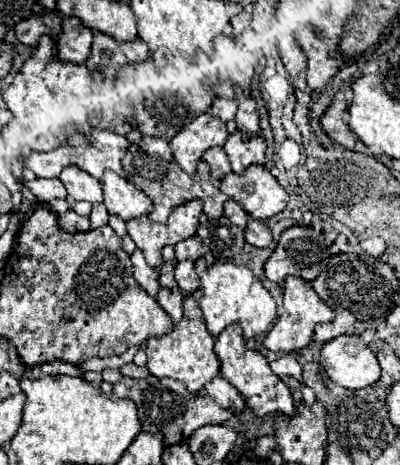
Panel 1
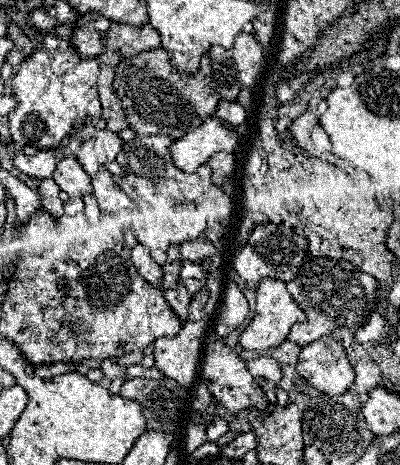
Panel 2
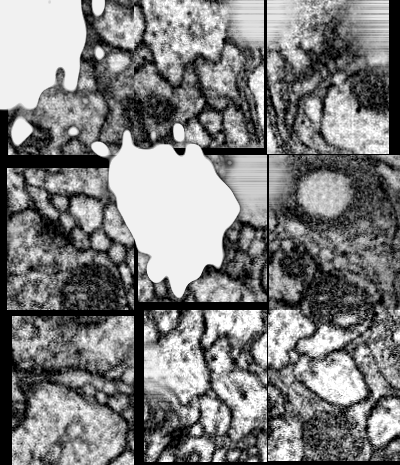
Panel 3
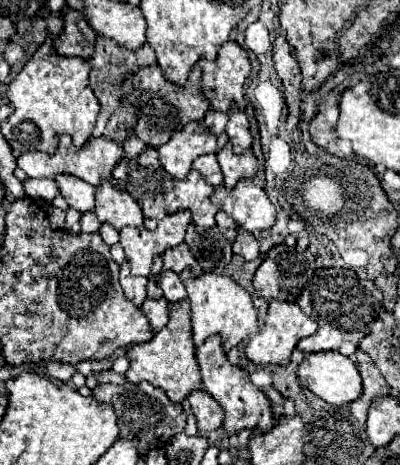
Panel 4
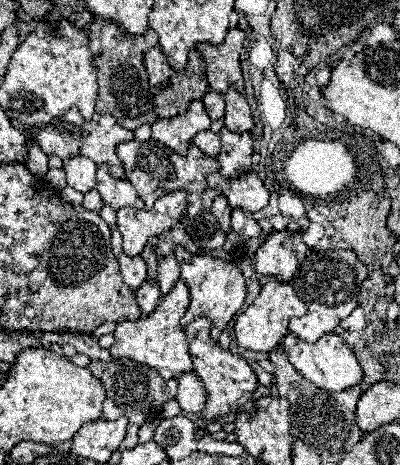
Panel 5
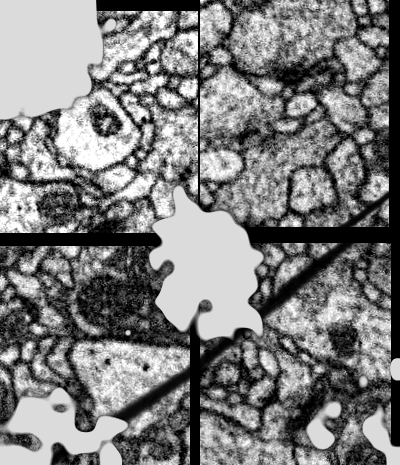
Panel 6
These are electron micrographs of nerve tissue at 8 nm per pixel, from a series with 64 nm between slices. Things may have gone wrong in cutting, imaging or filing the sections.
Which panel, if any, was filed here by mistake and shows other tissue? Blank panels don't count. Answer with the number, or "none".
6

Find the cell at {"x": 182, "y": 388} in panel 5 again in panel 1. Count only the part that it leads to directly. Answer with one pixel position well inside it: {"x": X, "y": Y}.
{"x": 223, "y": 393}

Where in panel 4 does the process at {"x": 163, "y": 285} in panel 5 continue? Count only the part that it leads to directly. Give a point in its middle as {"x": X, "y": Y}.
{"x": 173, "y": 288}

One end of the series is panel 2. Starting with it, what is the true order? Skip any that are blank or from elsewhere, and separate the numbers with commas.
2, 1, 4, 3, 5

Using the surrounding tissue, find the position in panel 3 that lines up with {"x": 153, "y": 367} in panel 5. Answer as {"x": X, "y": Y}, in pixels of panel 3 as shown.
{"x": 171, "y": 395}

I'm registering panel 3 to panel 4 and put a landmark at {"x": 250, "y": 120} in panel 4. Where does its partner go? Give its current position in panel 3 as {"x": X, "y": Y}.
{"x": 247, "y": 112}

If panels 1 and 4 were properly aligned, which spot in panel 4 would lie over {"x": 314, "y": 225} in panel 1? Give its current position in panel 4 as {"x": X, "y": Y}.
{"x": 302, "y": 234}

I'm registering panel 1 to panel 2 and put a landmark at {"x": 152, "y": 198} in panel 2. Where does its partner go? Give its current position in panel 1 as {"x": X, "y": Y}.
{"x": 159, "y": 193}

